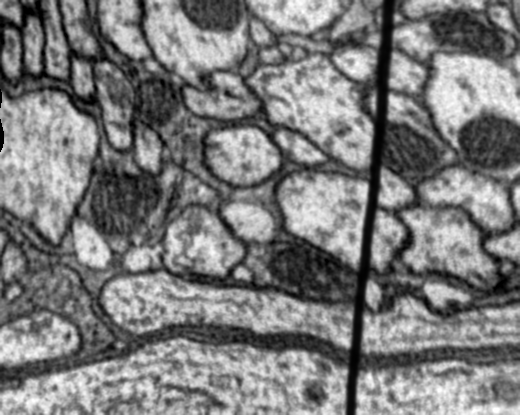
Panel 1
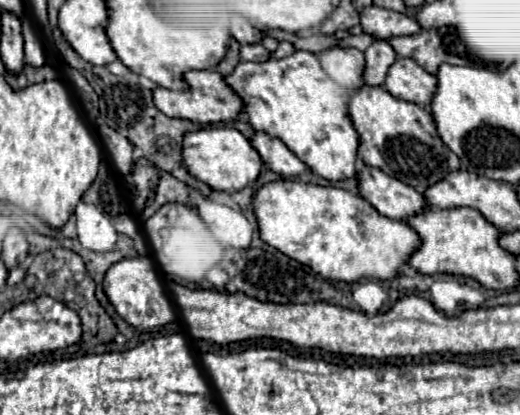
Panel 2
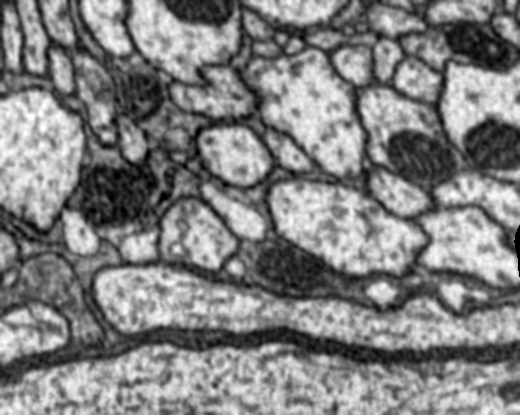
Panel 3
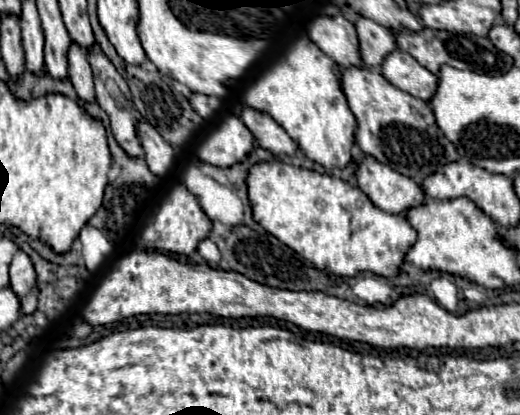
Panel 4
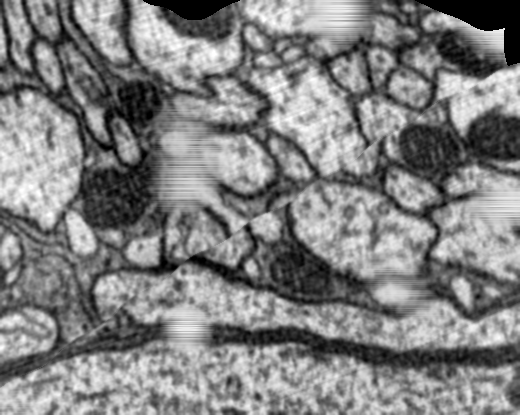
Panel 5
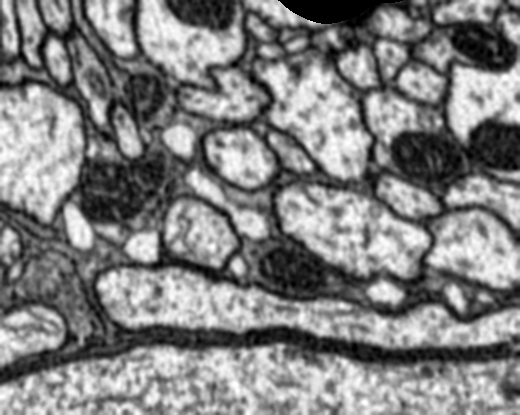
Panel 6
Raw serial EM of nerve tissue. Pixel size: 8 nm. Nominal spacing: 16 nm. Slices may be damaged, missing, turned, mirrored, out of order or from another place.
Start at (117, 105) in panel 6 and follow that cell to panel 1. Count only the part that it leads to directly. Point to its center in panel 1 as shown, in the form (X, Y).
(147, 147)

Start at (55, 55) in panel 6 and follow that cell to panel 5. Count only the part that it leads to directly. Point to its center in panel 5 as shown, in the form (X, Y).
(48, 67)

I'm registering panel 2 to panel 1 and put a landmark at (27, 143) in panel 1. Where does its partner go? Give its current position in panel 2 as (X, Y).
(33, 141)

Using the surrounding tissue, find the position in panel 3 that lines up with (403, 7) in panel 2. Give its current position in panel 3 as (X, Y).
(409, 4)

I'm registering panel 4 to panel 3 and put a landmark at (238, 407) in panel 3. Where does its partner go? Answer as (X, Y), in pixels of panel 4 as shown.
(240, 386)

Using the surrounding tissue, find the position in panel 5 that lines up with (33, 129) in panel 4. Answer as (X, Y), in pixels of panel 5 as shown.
(7, 123)

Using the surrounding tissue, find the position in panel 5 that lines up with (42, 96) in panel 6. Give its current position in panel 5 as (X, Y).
(36, 101)

